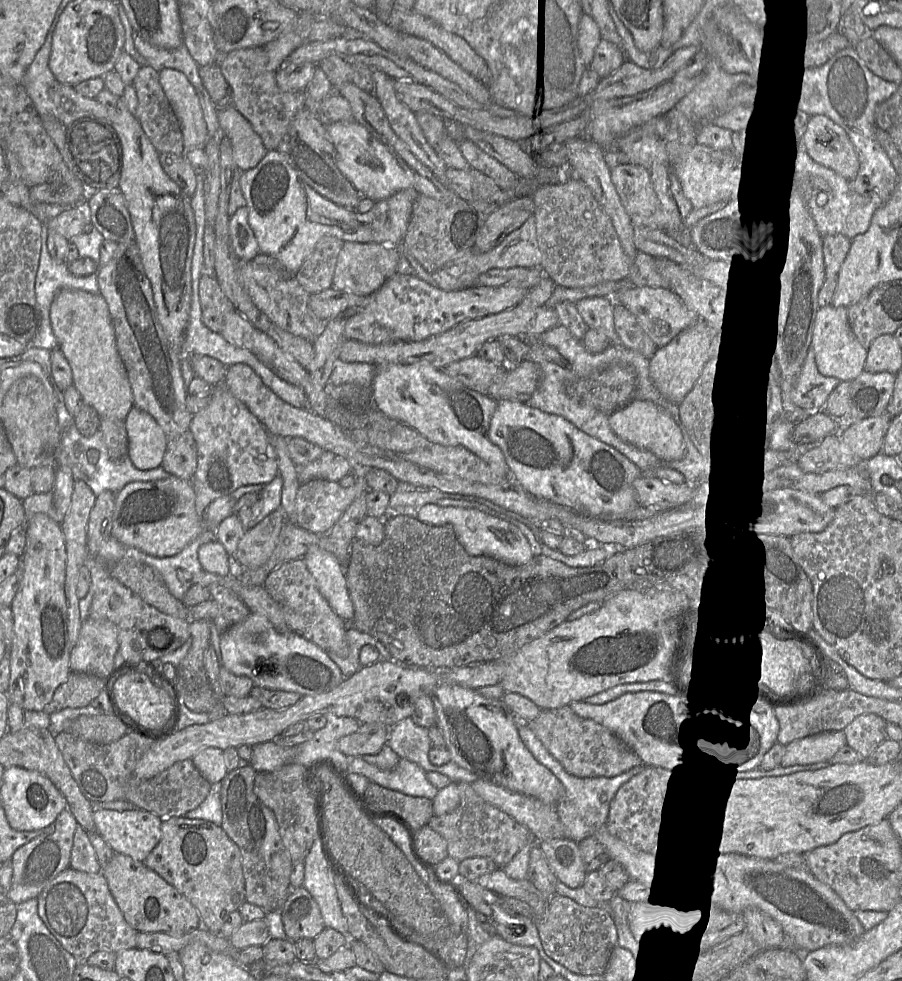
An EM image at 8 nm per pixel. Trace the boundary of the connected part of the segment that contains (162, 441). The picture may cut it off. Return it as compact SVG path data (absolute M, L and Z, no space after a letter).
M133 407L124 420L128 436L128 457L139 470L161 466L168 437L147 412Z

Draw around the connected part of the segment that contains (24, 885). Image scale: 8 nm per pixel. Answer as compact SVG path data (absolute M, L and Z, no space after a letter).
M68 808L62 810L53 822L54 830L49 835L40 835L19 847L12 855L13 874L11 885L6 893L16 905L37 898L43 888L70 864L74 832L77 821Z

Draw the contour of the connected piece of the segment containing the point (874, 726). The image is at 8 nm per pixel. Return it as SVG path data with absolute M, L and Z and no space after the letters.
M875 714L857 716L843 730L846 745L867 758L886 739L885 724L886 722Z

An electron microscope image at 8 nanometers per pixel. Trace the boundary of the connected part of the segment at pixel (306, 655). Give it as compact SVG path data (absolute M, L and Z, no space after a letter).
M251 612L244 620L221 633L220 651L222 665L227 671L247 676L254 686L266 689L297 692L302 696L317 695L333 690L345 679L338 665L318 645L293 631L279 632L266 617L257 613Z

